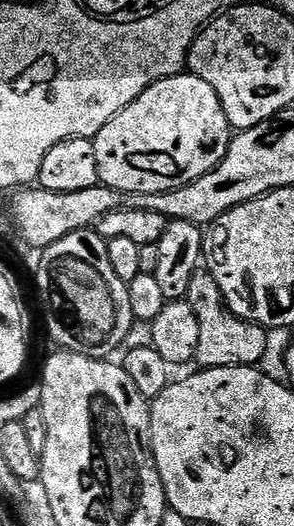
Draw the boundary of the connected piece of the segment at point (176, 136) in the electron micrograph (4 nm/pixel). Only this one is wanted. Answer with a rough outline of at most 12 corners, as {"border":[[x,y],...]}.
{"border":[[201,77],[157,81],[96,133],[99,183],[205,177],[233,129]]}

